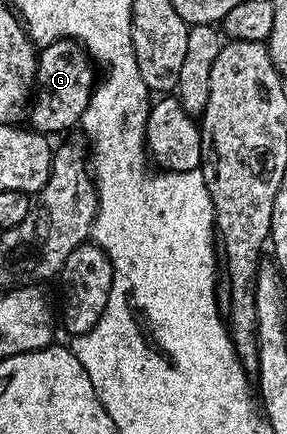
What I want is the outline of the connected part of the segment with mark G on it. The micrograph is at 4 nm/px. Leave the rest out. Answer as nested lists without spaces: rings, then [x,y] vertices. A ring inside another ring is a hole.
[[[64,40],[42,47],[37,54],[35,85],[29,102],[30,129],[39,134],[54,136],[70,126],[78,127],[91,99],[91,92],[97,85],[94,69],[96,67],[87,51],[74,40]]]

